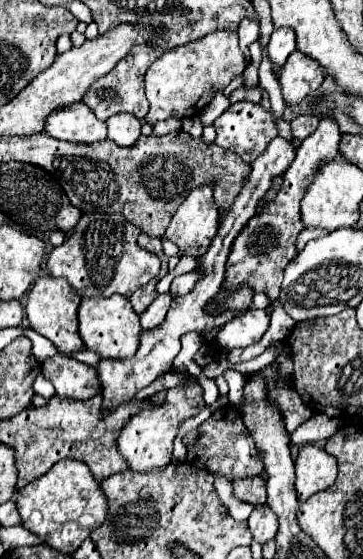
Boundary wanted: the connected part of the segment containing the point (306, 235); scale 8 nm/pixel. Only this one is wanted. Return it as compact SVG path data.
M305 228L305 230L299 234L299 238L297 238L297 248L303 250L305 244L307 244L309 240L315 240L315 238L325 236L325 234L329 234L329 230L321 230L321 228Z

